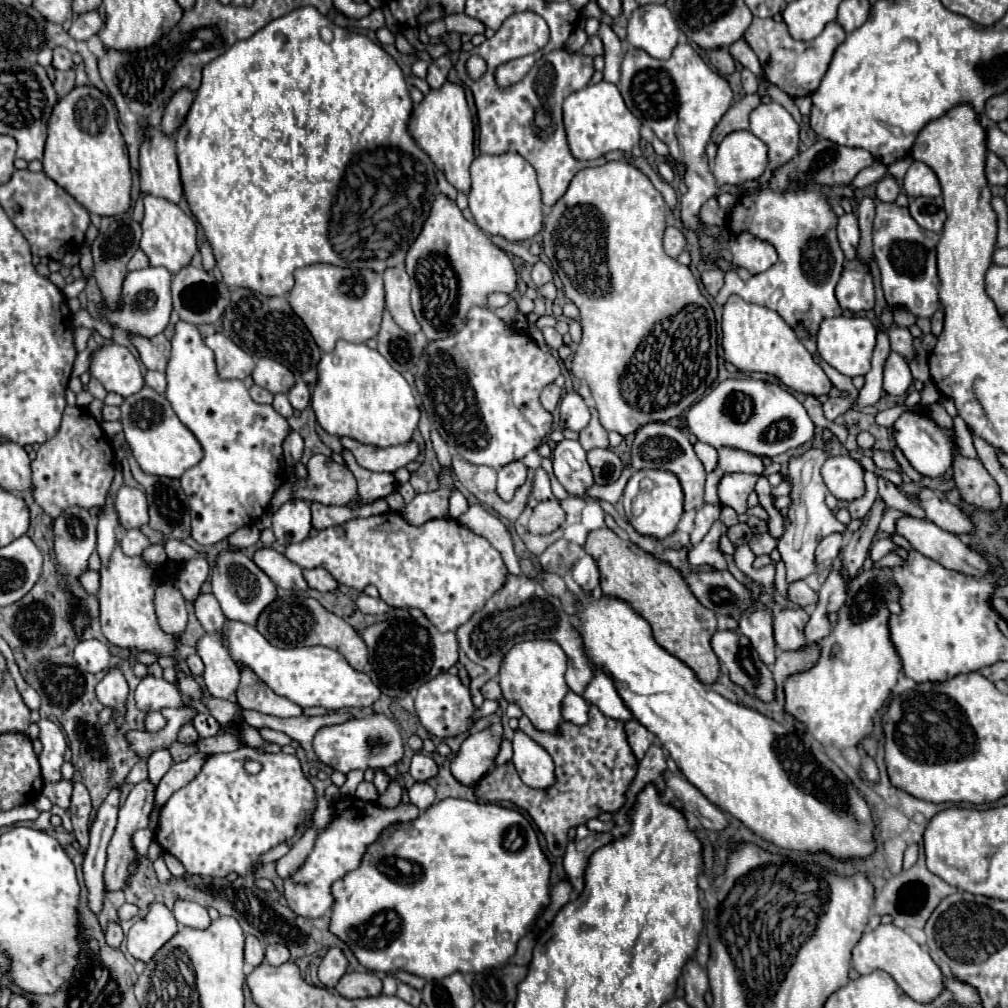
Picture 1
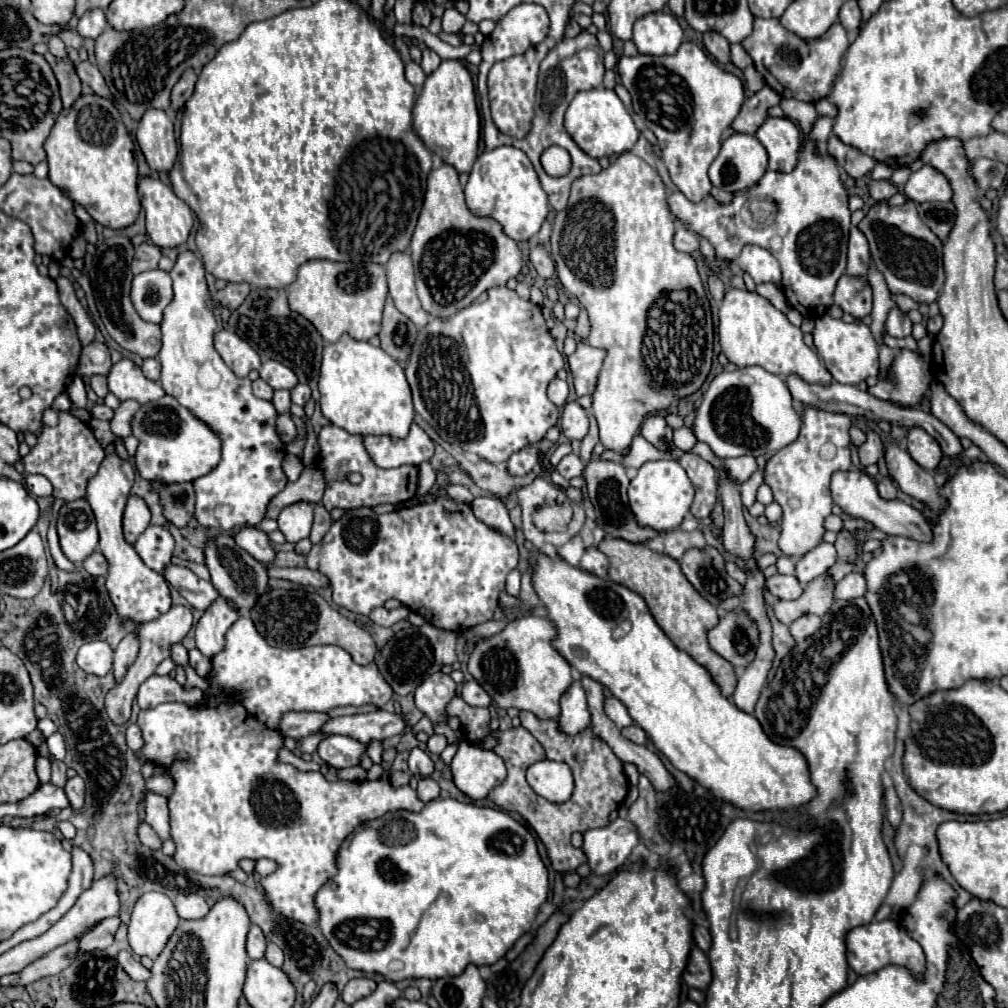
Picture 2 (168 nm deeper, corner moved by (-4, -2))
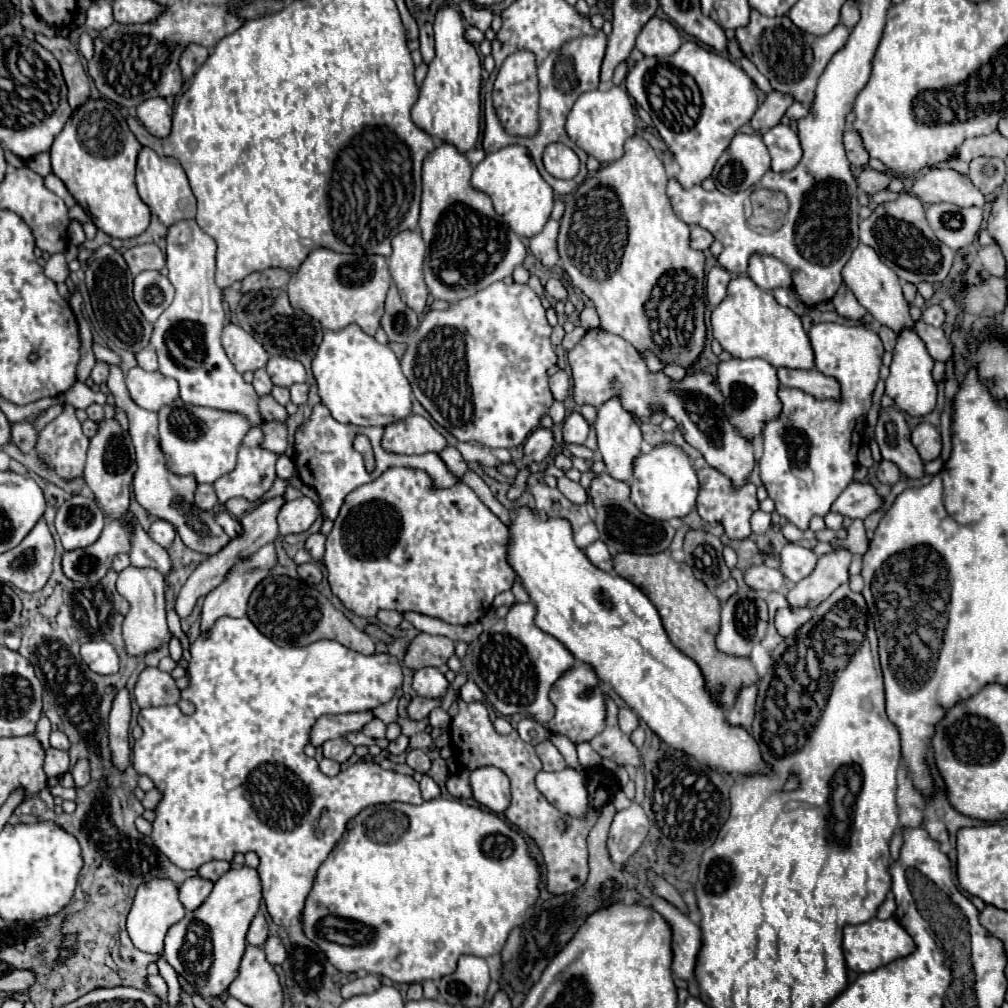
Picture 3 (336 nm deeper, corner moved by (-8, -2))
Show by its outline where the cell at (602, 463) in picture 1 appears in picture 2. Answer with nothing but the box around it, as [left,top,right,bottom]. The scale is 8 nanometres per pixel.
[583,460,661,544]

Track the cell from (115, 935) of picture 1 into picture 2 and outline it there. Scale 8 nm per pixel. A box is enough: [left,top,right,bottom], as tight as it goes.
[117,950,151,982]

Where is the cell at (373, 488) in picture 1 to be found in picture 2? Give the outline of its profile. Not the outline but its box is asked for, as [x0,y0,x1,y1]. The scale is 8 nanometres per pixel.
[315,424,419,510]

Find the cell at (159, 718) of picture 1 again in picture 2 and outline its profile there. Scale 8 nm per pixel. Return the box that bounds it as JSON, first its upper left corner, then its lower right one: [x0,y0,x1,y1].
[135,616,423,924]

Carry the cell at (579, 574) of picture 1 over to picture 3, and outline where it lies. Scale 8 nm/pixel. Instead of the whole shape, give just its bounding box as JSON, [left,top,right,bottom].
[585,540,613,572]

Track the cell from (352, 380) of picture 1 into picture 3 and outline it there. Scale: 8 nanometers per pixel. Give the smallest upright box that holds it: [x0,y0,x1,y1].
[313,324,413,428]

